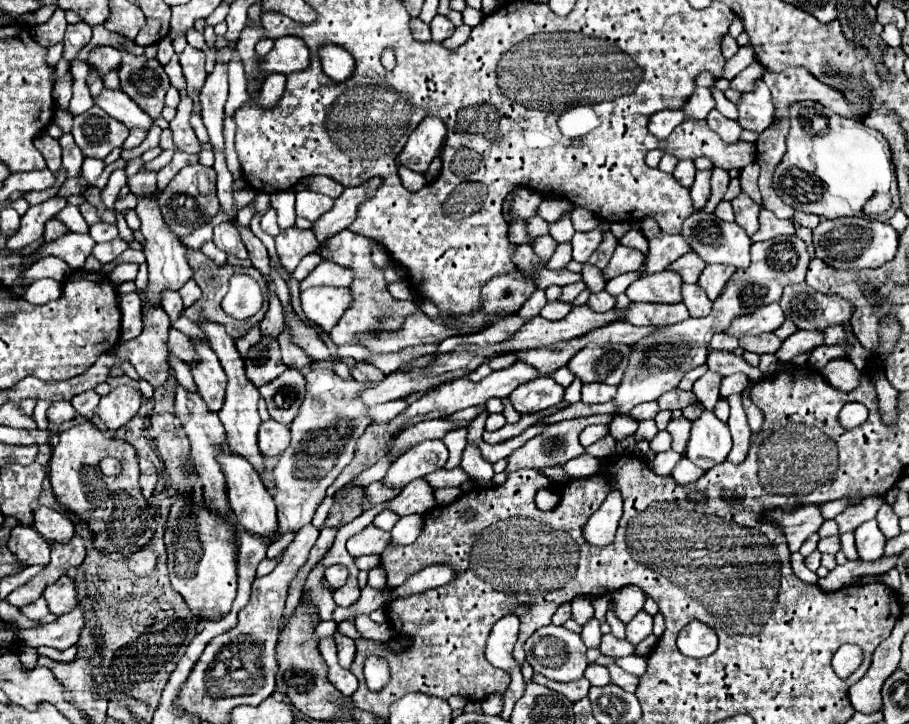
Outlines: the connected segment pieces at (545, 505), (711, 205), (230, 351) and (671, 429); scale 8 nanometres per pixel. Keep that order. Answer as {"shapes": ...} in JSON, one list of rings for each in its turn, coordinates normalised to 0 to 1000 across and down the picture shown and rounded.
{"shapes":[[[[594,675],[589,685],[589,695],[596,706],[609,703],[614,698],[614,692],[616,692],[616,684],[612,675]]],[[[790,231],[783,233],[783,269],[781,269],[779,283],[773,289],[777,294],[785,294],[787,287],[793,279],[796,267],[799,267],[799,261],[801,261],[801,250],[803,250],[801,236],[790,233]]],[[[222,443],[220,446],[222,457],[229,463],[231,468],[231,479],[235,482],[235,488],[240,490],[242,501],[244,501],[244,510],[249,512],[251,518],[251,537],[249,537],[249,551],[246,551],[246,562],[242,565],[242,581],[249,593],[249,604],[251,604],[251,617],[255,620],[255,626],[260,628],[266,628],[275,637],[275,642],[284,651],[284,656],[290,653],[290,634],[288,634],[288,626],[284,620],[284,590],[286,590],[286,573],[284,573],[284,551],[286,551],[286,543],[284,537],[277,532],[277,526],[273,526],[271,515],[268,515],[268,499],[264,496],[262,485],[260,485],[260,474],[257,468],[249,460],[249,454],[240,446],[231,446],[231,443]]],[[[746,576],[746,579],[739,579],[735,584],[735,598],[739,601],[739,623],[744,626],[752,626],[755,623],[755,615],[757,615],[757,604],[759,604],[759,581],[755,576]]]]}

